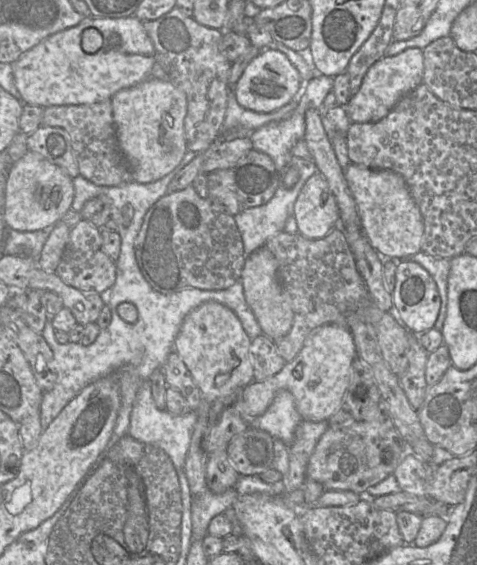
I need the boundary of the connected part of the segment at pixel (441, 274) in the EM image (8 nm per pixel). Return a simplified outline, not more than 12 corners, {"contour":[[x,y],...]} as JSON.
{"contour":[[418,252],[402,260],[418,263],[434,279],[441,306],[434,329],[447,313],[450,260]]}

